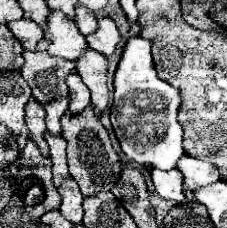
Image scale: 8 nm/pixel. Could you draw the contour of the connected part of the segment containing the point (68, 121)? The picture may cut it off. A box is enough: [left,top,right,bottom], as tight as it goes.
[62,106,122,196]

